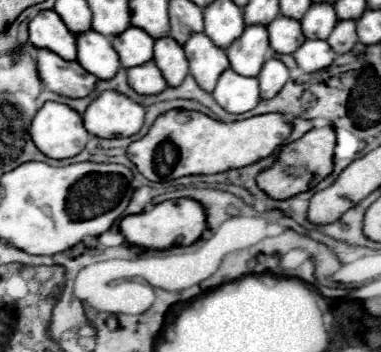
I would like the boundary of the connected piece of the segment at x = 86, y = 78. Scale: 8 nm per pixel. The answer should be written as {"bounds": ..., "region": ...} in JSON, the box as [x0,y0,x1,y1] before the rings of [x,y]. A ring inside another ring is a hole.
{"bounds":[39,50,97,98],"region":[[[39,50],[39,76],[47,90],[65,98],[85,98],[95,90],[97,78],[81,68],[79,62],[65,62],[61,56]]]}

